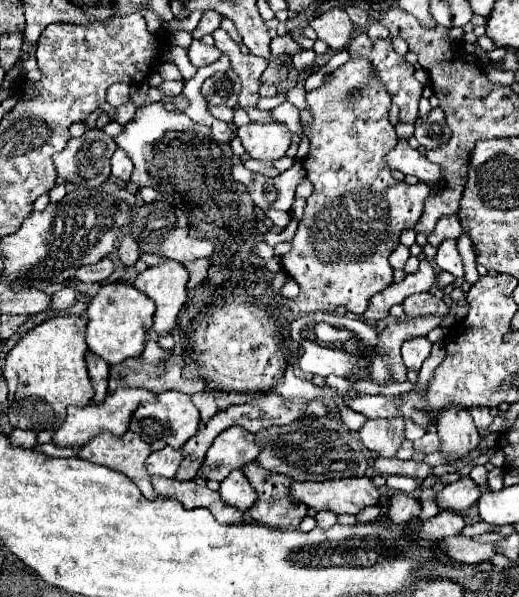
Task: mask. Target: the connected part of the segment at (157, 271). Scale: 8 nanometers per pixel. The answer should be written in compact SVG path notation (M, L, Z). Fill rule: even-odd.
M174 259L148 267L134 279L132 285L156 303L154 331L158 335L168 335L172 331L178 311L186 303L186 281L186 267Z

